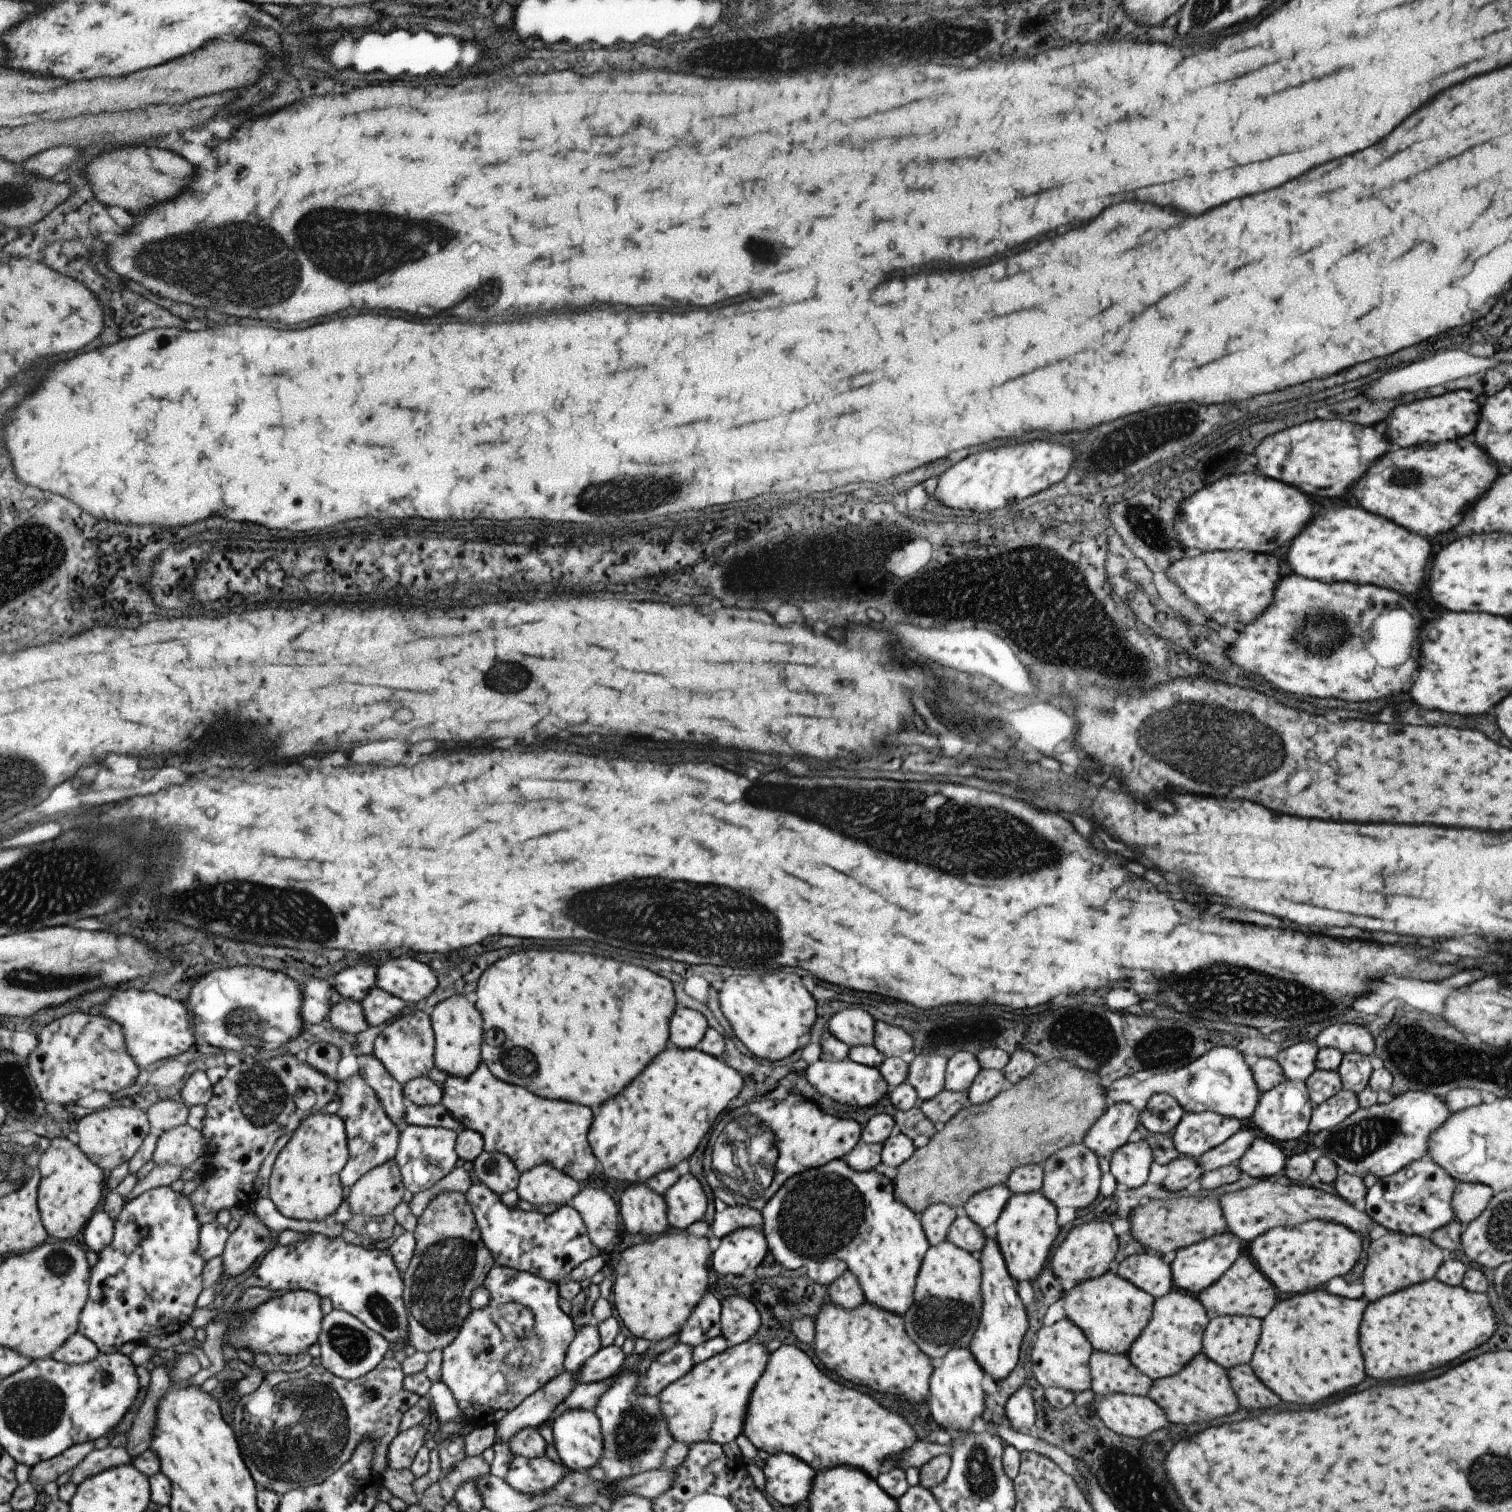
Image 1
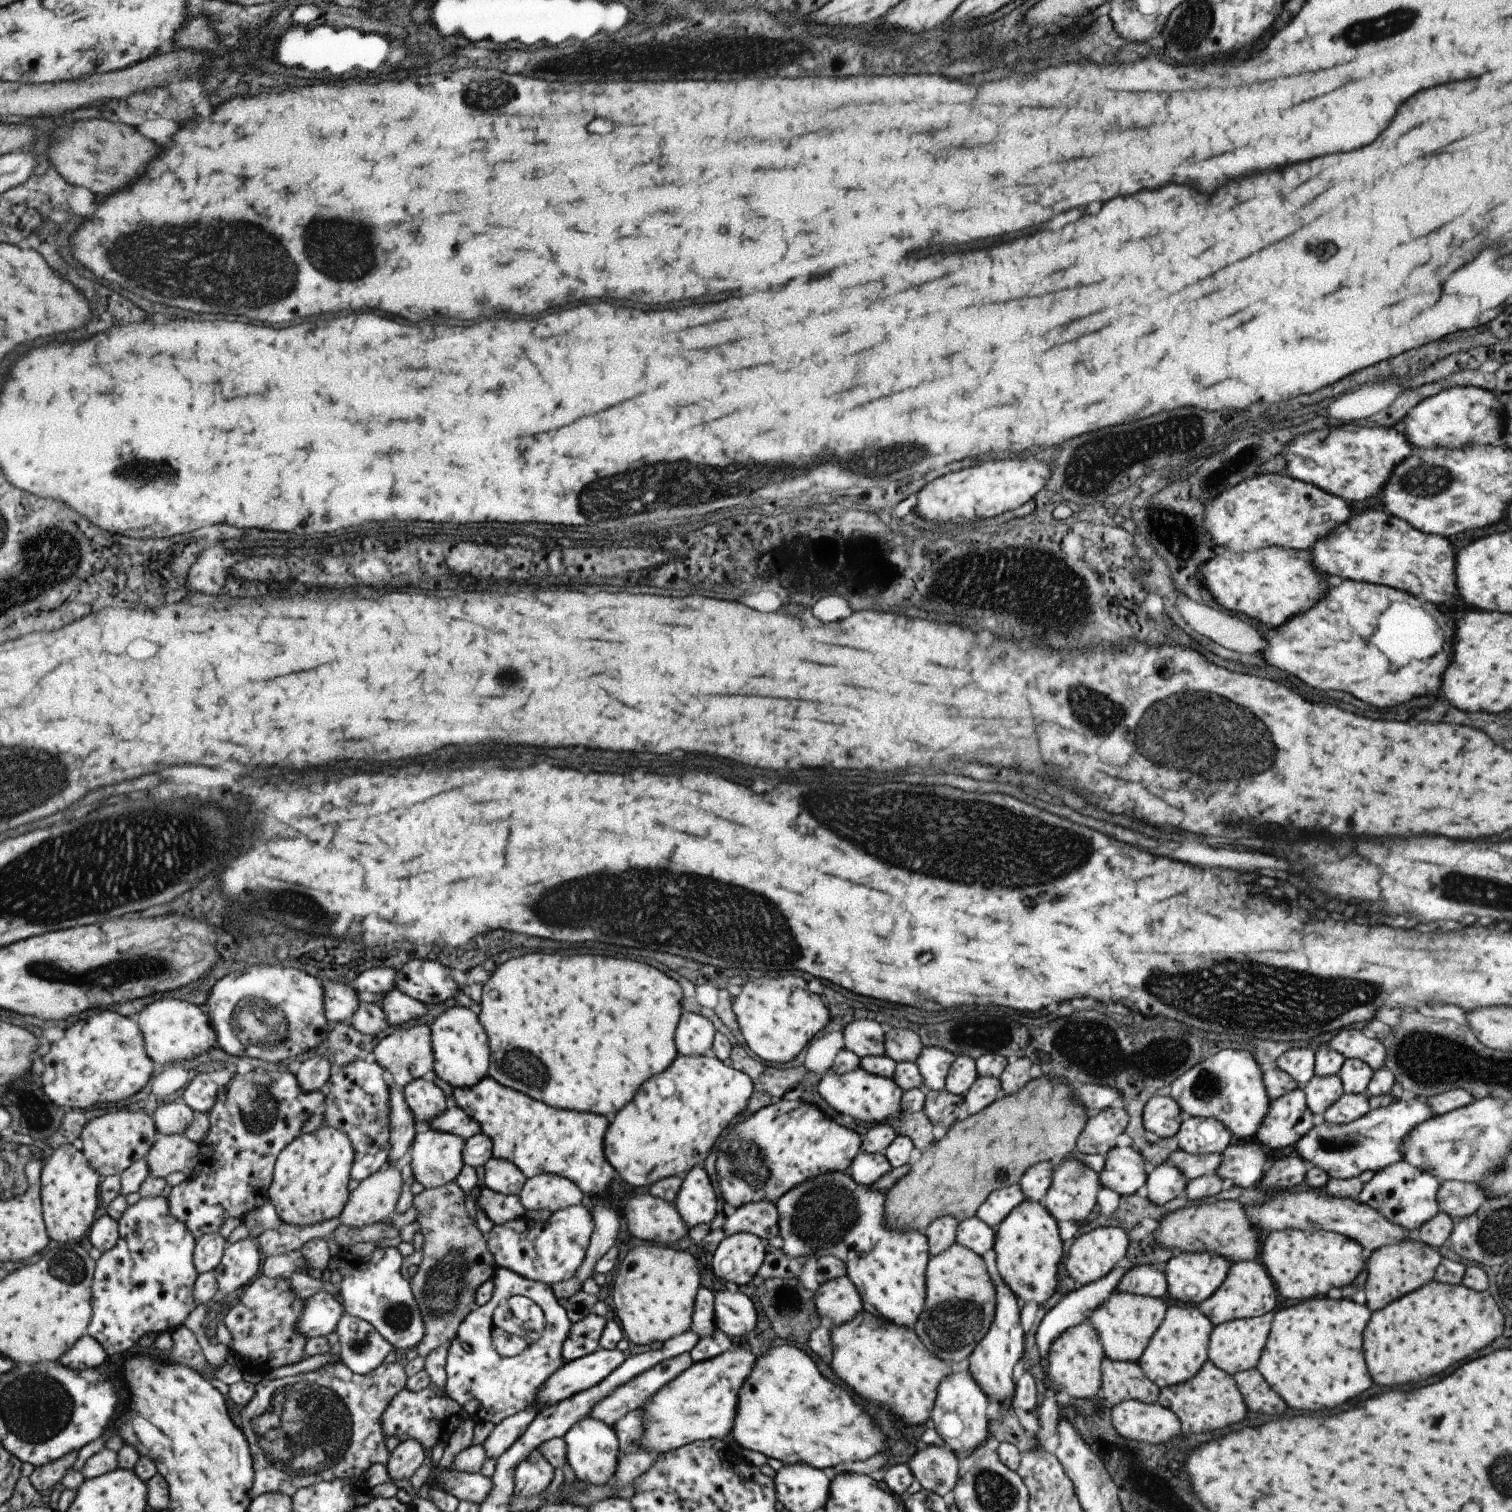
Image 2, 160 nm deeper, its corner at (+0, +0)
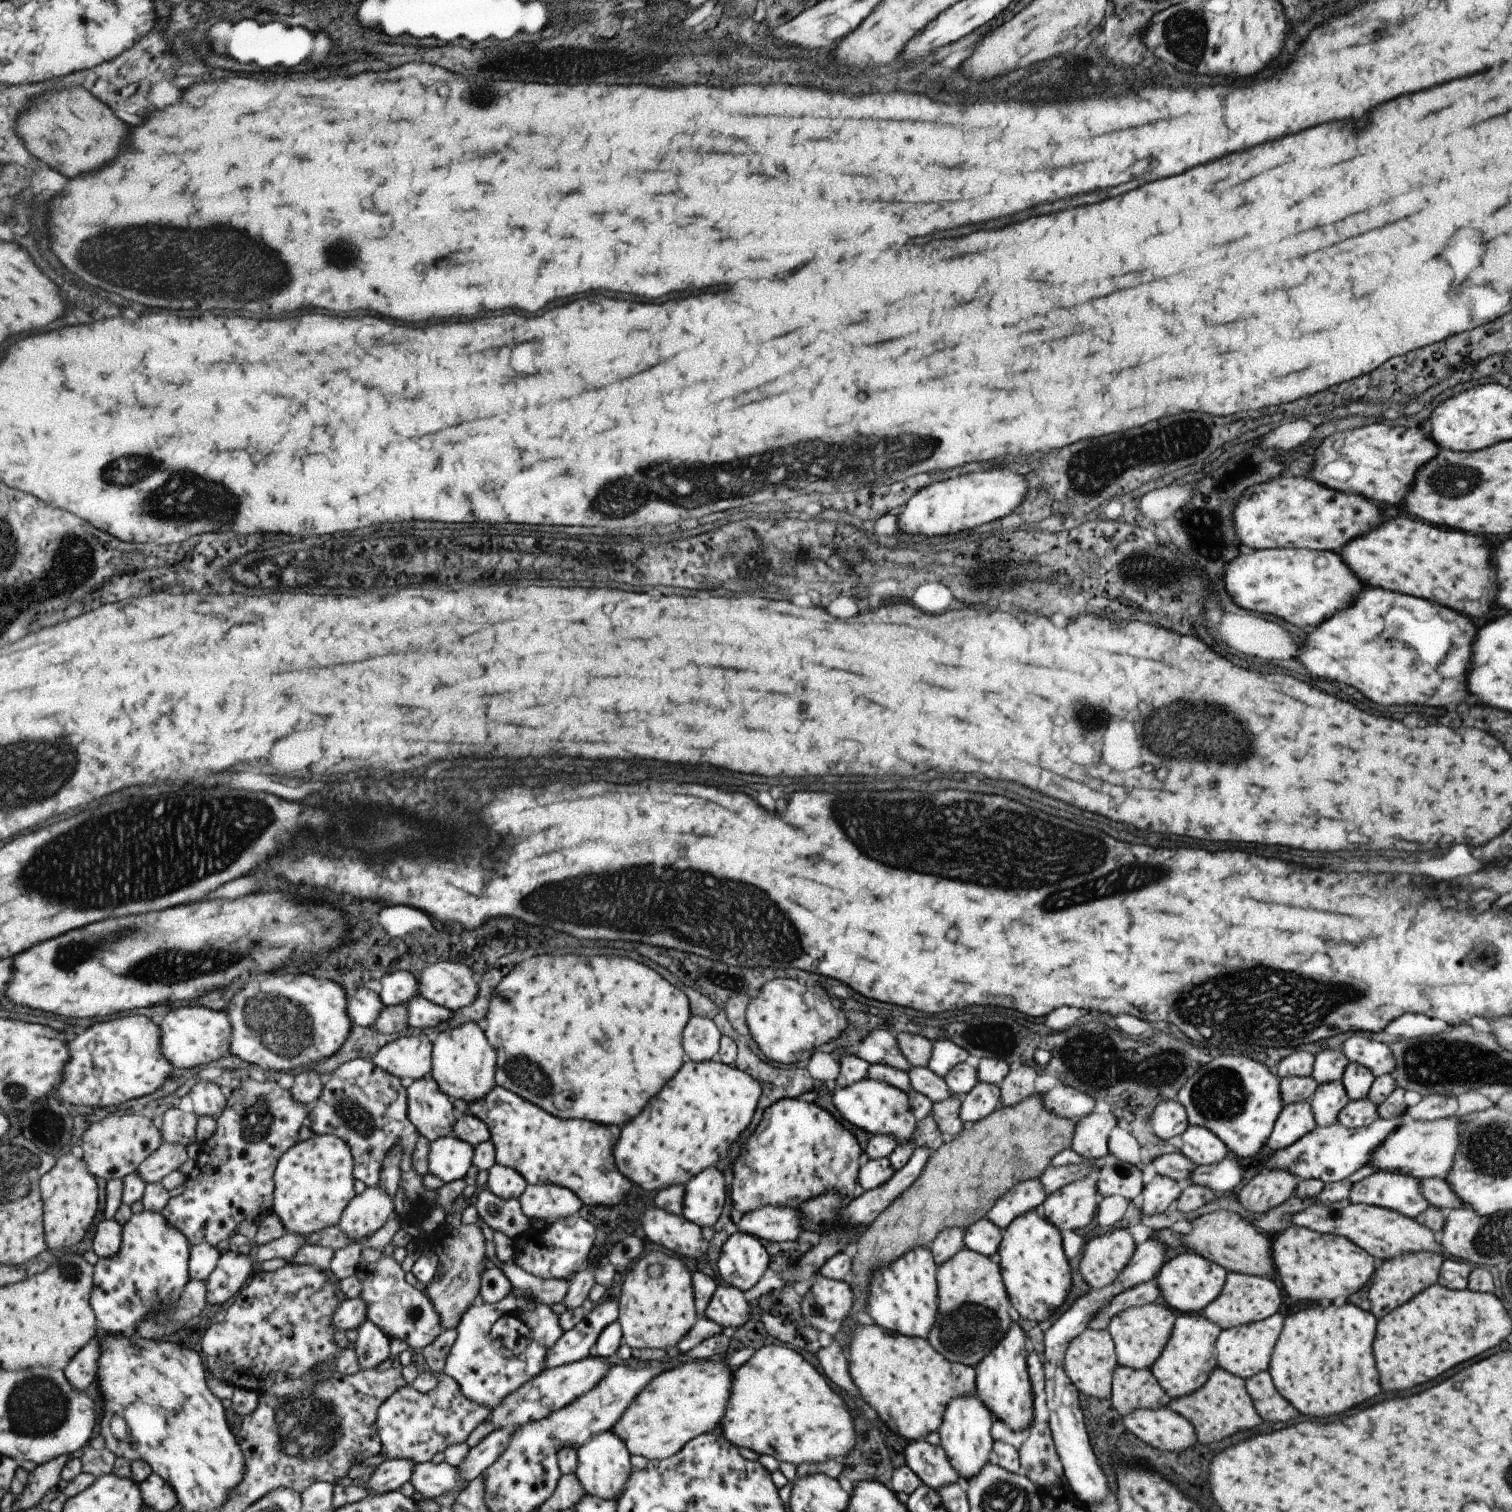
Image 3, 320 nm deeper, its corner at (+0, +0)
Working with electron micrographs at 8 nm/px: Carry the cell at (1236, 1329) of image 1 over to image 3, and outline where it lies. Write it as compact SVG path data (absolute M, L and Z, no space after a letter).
M1277 1312L1262 1321L1220 1329L1215 1341L1216 1366L1242 1379L1267 1371L1272 1348L1280 1335L1283 1321L1284 1316Z

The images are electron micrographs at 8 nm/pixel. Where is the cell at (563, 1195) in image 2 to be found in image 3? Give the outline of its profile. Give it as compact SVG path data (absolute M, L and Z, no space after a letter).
M552 1184L527 1185L517 1199L528 1219L540 1219L547 1224L575 1215L582 1207L574 1192Z

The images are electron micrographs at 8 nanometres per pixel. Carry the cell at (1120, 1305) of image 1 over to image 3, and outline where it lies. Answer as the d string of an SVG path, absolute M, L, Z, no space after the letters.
M1160 1300L1140 1307L1128 1308L1114 1315L1106 1329L1114 1342L1114 1353L1118 1364L1133 1370L1149 1369L1166 1346L1175 1317L1175 1312Z

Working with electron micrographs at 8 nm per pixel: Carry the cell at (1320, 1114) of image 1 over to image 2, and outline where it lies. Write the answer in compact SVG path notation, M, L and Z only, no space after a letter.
M1343 1093L1327 1110L1324 1110L1323 1120L1326 1123L1348 1123L1357 1120L1368 1110L1368 1096Z

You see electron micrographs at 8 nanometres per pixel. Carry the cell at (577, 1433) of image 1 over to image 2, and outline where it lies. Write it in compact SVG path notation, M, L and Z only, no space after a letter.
M581 1418L575 1422L565 1434L565 1460L574 1474L576 1480L585 1484L605 1484L610 1482L616 1470L617 1460L617 1438L611 1427L607 1427L603 1422L589 1418Z

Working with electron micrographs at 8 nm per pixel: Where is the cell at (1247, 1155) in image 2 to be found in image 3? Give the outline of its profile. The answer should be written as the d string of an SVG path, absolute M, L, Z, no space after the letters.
M1224 1158L1217 1164L1193 1167L1188 1180L1191 1185L1202 1186L1213 1192L1227 1192L1239 1184L1241 1171L1235 1158Z

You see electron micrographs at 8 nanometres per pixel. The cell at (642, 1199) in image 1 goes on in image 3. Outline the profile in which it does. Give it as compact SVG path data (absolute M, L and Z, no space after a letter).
M654 1207L647 1208L639 1219L646 1242L663 1246L673 1254L693 1260L705 1254L707 1242L701 1237L700 1227L685 1220L683 1216Z

